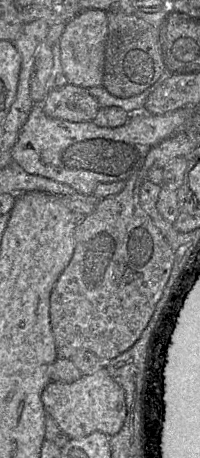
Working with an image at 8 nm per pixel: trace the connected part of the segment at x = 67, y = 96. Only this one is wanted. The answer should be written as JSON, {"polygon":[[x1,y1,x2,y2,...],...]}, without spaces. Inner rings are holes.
{"polygon":[[70,83,49,91,42,108,47,116,70,122,92,121,100,110,88,89]]}

